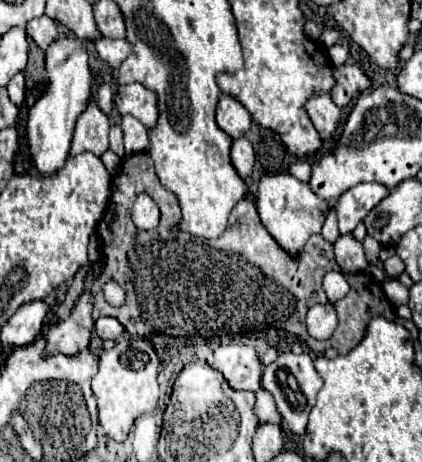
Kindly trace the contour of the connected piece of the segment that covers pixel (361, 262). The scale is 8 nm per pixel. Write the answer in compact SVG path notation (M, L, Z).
M353 234L339 236L335 246L335 260L343 274L349 272L363 272L367 268L367 258L363 254L363 244L353 238Z

